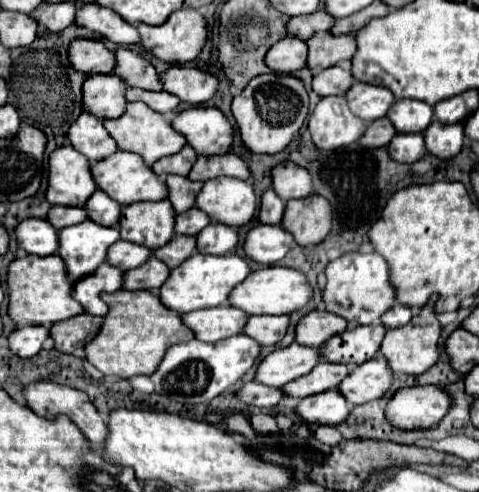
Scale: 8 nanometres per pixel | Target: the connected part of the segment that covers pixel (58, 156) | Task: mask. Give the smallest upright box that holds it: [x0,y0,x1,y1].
[46,145,98,207]

